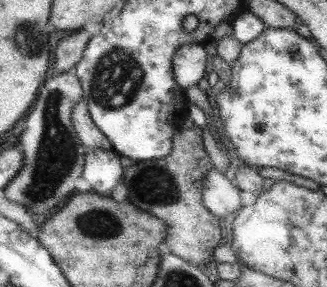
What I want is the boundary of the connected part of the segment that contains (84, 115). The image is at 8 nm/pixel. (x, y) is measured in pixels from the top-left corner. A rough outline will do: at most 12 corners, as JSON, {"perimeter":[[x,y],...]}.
{"perimeter":[[87,103],[72,112],[72,125],[90,149],[111,150]]}

